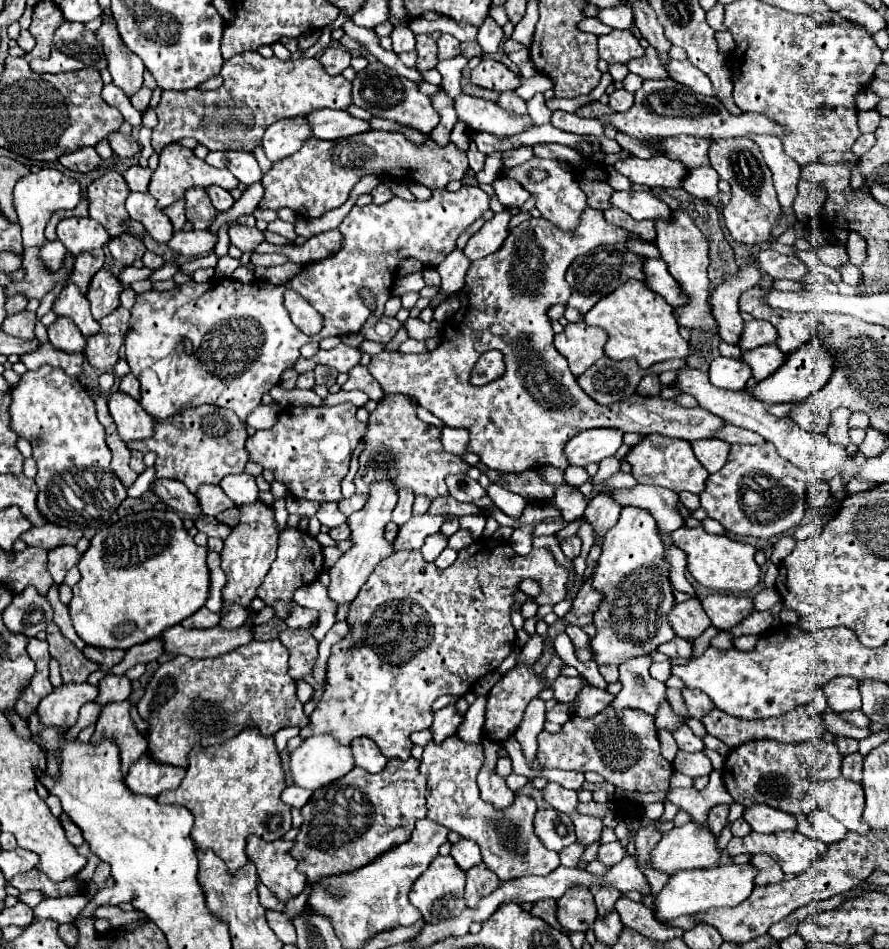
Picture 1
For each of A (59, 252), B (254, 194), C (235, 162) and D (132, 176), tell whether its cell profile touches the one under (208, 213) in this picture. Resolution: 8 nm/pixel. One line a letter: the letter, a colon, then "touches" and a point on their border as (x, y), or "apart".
A: apart
B: touches (213, 220)
C: apart
D: apart

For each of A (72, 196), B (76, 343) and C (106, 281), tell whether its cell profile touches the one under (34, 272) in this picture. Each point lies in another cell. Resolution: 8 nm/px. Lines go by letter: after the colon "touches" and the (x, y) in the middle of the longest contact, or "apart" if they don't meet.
A: touches (33, 245)
B: apart
C: apart

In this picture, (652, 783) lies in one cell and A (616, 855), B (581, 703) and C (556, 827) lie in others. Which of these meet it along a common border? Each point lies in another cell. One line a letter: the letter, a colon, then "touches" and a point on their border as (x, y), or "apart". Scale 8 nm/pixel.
A: apart
B: touches (591, 716)
C: apart

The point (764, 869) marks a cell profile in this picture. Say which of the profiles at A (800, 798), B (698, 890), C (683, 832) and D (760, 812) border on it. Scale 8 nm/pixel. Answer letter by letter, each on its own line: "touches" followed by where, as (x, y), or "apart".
A: apart
B: touches (756, 873)
C: apart
D: apart

